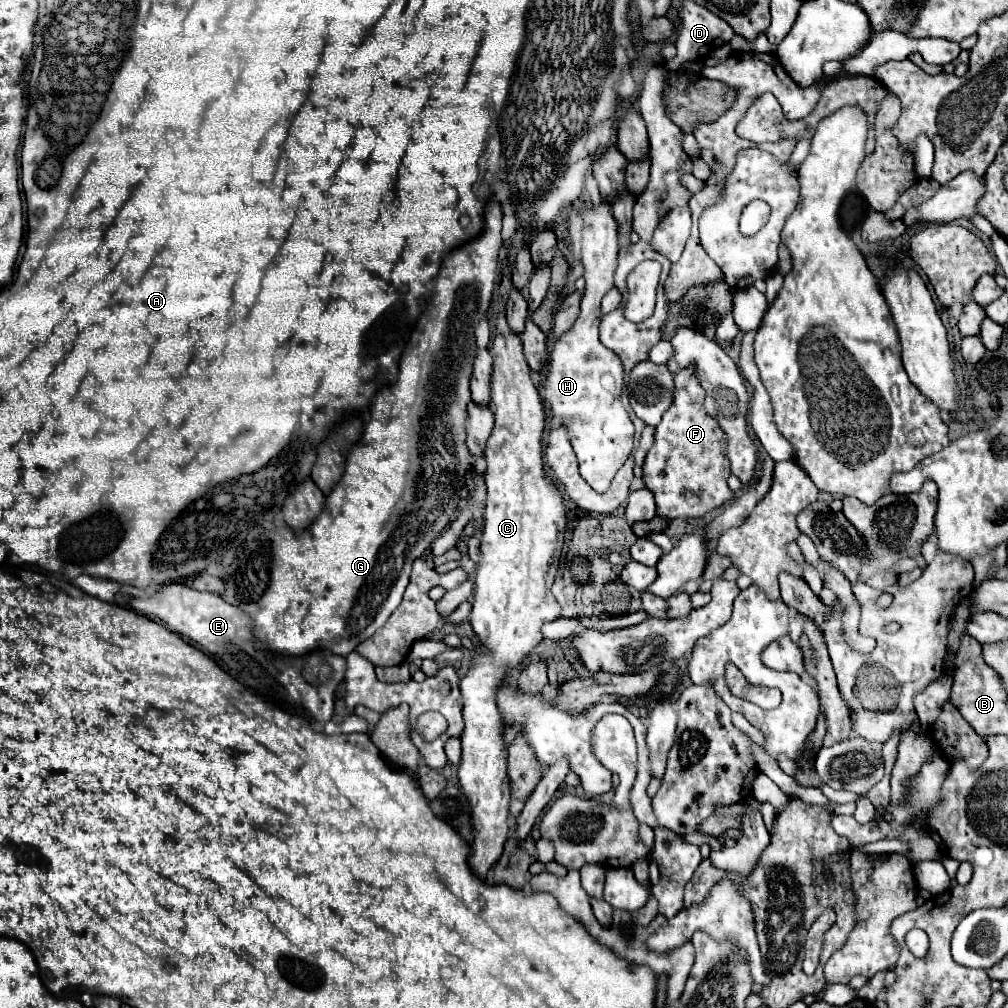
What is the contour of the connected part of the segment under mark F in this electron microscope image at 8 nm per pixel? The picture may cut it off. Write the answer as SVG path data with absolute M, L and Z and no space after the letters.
M693 368L675 374L673 404L655 428L655 442L643 462L643 482L653 490L657 516L661 518L701 518L713 508L733 498L727 486L729 460L725 460L725 434L703 410L705 390L699 386Z

